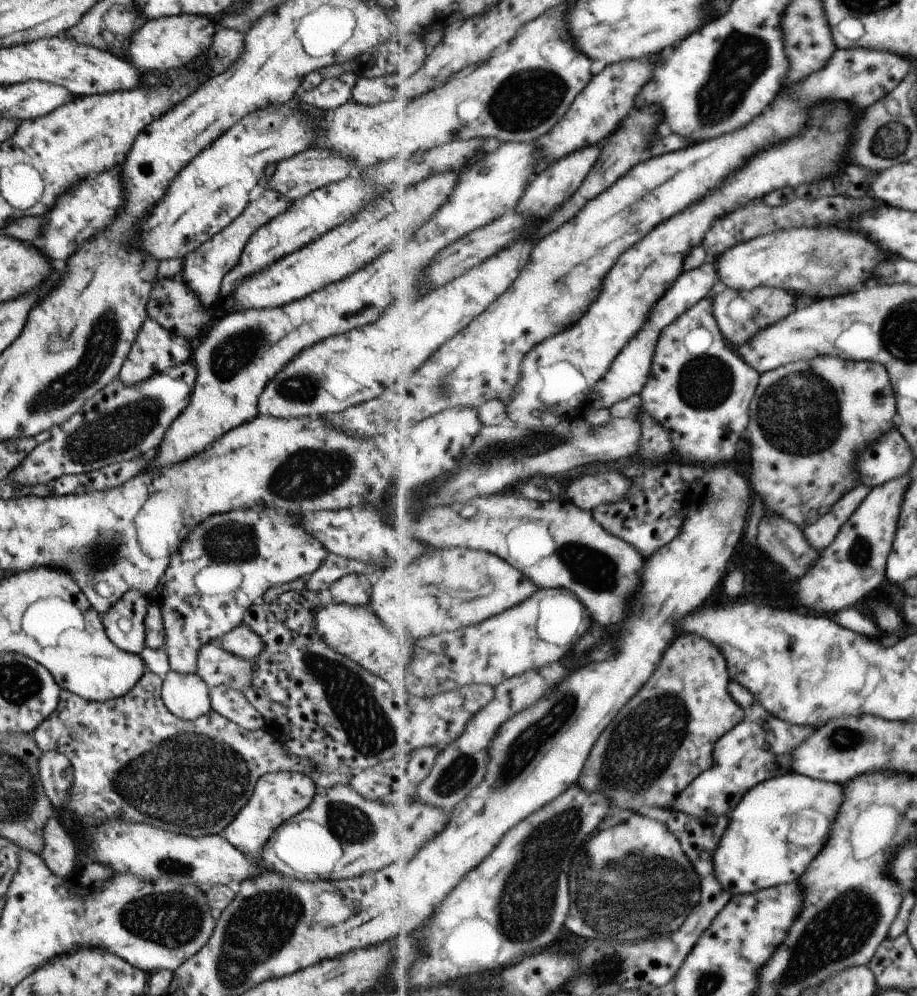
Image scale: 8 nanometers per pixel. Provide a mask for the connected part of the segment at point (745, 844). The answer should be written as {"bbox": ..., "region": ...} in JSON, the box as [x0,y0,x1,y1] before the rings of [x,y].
{"bbox":[714,772,845,894],"region":[[[797,772],[787,773],[754,786],[735,808],[731,824],[715,854],[714,867],[721,884],[733,894],[751,894],[783,882],[797,882],[801,874],[805,874],[807,864],[827,844],[843,800],[845,794],[841,784],[831,784]]]}

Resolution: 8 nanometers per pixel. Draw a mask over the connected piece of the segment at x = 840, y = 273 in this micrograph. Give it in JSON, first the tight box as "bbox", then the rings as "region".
{"bbox":[718,226,895,302],"region":[[[839,226],[793,228],[733,247],[719,258],[718,271],[721,284],[725,282],[727,287],[738,291],[775,287],[816,302],[861,290],[885,258],[895,258],[895,254],[853,230]]]}

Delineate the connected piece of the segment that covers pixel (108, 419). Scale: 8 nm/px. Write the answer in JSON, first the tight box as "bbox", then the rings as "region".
{"bbox":[12,361,196,487],"region":[[[187,361],[132,385],[113,379],[65,422],[51,427],[49,438],[37,443],[12,470],[12,480],[22,487],[47,484],[63,475],[91,472],[153,451],[170,424],[189,403],[196,379],[195,370]]]}

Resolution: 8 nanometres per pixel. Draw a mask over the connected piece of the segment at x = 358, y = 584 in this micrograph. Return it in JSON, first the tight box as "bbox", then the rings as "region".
{"bbox":[325,574,372,605],"region":[[[350,574],[331,583],[325,596],[335,604],[367,605],[370,602],[372,578]]]}

